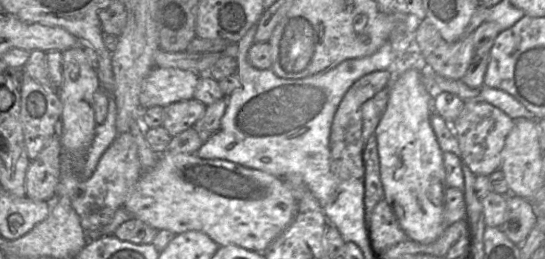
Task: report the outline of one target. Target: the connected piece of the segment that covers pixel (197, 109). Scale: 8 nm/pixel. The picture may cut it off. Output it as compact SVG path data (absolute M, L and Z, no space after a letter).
M195 98L179 101L164 107L162 127L172 136L193 127L202 117L206 106Z

